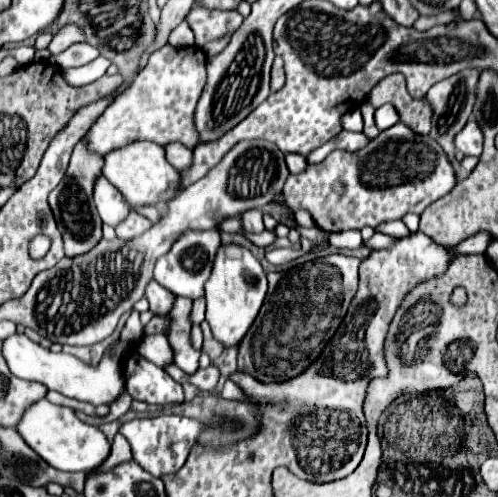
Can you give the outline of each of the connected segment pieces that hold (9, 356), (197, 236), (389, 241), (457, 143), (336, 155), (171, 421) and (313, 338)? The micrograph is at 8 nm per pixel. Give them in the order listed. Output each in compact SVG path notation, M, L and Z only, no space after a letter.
M14 333L8 339L4 339L4 357L6 357L8 367L12 369L12 373L16 377L26 379L26 381L44 383L52 391L58 391L66 397L74 397L78 401L86 401L92 405L108 405L110 407L126 391L126 379L122 373L122 359L118 353L114 353L110 349L106 349L102 361L96 367L92 367L74 355L62 353L62 351L54 353L50 349L36 345L26 335Z
M214 229L186 233L182 237L182 241L176 241L176 245L172 245L168 255L164 255L164 257L160 257L160 261L156 261L154 279L178 297L188 297L188 299L204 297L204 283L208 281L208 277L212 273L212 263L216 259L218 249L220 249L220 235Z
M374 233L374 237L368 241L368 243L364 243L366 247L370 247L370 249L388 249L388 247L392 247L394 243L398 241L398 237L392 237L392 235L386 235L386 233Z
M470 119L464 129L454 137L454 147L464 155L480 155L482 153L482 131L474 119Z
M396 123L394 127L382 131L378 137L374 137L370 141L370 145L360 151L350 153L350 151L336 149L322 163L308 165L302 173L290 175L284 185L282 195L284 195L286 205L290 205L292 209L308 209L320 229L334 233L334 231L362 229L366 225L378 227L382 223L402 219L408 213L420 215L430 203L434 203L436 199L450 193L454 189L456 181L458 179L456 179L454 167L438 141L430 139L428 135L412 133L412 129L408 129L406 125Z
M160 415L160 417L152 417L152 419L128 421L120 427L120 433L128 439L128 443L132 447L134 461L140 463L142 469L146 469L150 475L164 477L164 475L176 473L186 463L192 445L198 443L198 435L204 429L208 429L210 425L220 431L238 431L242 427L238 419L228 417L228 415L220 415L210 423L190 419L190 417L180 417L180 415Z
M334 253L328 257L308 261L298 267L292 267L288 271L268 273L270 287L266 293L266 301L264 301L252 329L248 331L248 337L244 337L244 341L240 343L240 349L238 349L238 371L248 373L262 383L282 383L282 381L288 381L288 379L304 373L304 369L308 369L320 357L326 343L334 337L336 329L340 327L342 319L346 317L348 307L358 289L360 263L362 261L358 257Z

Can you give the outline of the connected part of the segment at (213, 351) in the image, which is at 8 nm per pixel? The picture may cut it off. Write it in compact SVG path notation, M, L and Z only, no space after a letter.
M203 321L200 326L204 337L204 342L202 343L202 351L204 351L204 353L208 353L212 361L216 361L216 359L222 355L224 347L220 347L220 345L218 345L218 341L212 337L207 321Z

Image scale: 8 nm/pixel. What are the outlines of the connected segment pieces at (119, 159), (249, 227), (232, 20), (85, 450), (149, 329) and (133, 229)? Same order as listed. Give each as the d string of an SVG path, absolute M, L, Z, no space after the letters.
M136 141L134 145L126 145L124 149L116 149L108 153L104 159L104 177L124 195L124 199L132 207L156 205L160 201L170 201L182 189L180 173L174 169L168 159L164 147L150 141Z
M252 209L248 213L242 215L242 229L248 233L262 233L264 231L264 223L262 223L262 213L258 209Z
M194 5L186 19L196 35L198 47L204 47L210 41L236 33L244 21L244 17L238 11L218 11L218 9L210 11L200 5Z
M48 399L38 401L24 413L22 421L18 423L18 433L46 463L58 471L88 473L102 465L110 455L110 443L98 427L82 423L72 409L52 405Z
M156 315L156 317L152 317L150 323L144 327L144 335L156 335L156 333L166 335L166 333L170 331L170 323L172 323L172 321L170 321L168 317Z
M132 211L132 213L128 215L128 219L122 221L120 227L116 227L116 235L118 235L118 239L128 241L128 239L134 239L134 237L140 237L140 235L142 235L144 231L148 231L150 227L152 227L152 221L150 221L150 219L146 219L144 215Z

